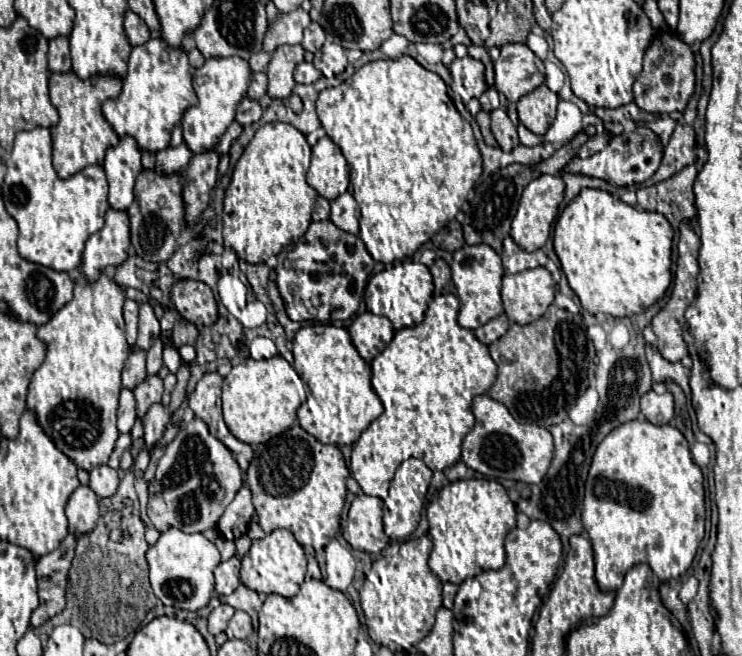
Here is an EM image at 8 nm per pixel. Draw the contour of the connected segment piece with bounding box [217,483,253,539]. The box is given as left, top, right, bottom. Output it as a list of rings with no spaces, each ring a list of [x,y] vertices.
[[[243,483],[243,489],[237,493],[237,497],[231,501],[231,505],[225,509],[223,517],[217,523],[217,529],[227,539],[237,539],[247,533],[249,519],[253,517],[253,505],[251,505],[251,491],[247,483]]]

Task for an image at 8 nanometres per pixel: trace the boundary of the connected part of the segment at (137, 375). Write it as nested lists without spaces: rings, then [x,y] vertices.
[[[133,347],[131,355],[129,355],[127,363],[125,363],[125,369],[123,369],[123,387],[135,389],[137,383],[141,383],[145,377],[147,377],[145,351],[139,349],[139,347]]]

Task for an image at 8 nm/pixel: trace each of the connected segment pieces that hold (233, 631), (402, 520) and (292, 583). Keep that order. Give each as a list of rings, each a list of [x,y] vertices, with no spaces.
[[[235,611],[233,619],[229,621],[227,635],[229,637],[235,637],[235,639],[247,639],[251,635],[251,631],[253,631],[251,617],[245,611]]]
[[[411,457],[399,465],[399,469],[391,481],[388,497],[384,499],[383,525],[384,532],[388,537],[405,539],[417,529],[422,511],[425,508],[425,495],[427,495],[427,487],[429,487],[431,477],[433,477],[433,471],[421,459]]]
[[[275,529],[263,539],[253,541],[249,553],[241,557],[241,583],[251,591],[263,595],[277,593],[283,597],[293,597],[303,583],[305,571],[307,571],[307,559],[303,547],[295,541],[293,533],[287,529]]]

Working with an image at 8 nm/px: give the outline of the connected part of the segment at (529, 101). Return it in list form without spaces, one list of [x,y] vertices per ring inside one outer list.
[[[547,85],[537,87],[535,91],[523,95],[517,101],[519,121],[535,135],[543,135],[555,119],[557,101],[559,101],[557,95],[553,91],[549,91]]]

